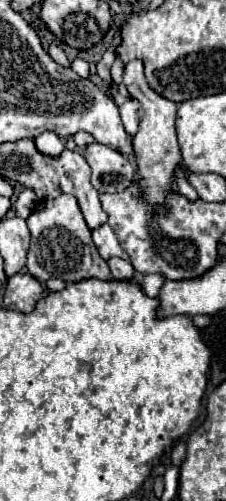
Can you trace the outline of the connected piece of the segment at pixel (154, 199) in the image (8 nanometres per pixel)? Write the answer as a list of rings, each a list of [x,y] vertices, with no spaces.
[[[131,61],[125,67],[123,73],[123,83],[129,89],[129,93],[143,105],[145,117],[141,119],[141,127],[137,135],[133,137],[135,143],[135,159],[137,159],[137,173],[135,181],[143,187],[143,195],[149,203],[153,205],[163,205],[165,195],[173,191],[173,171],[181,163],[181,149],[177,143],[175,135],[175,115],[177,115],[177,105],[161,95],[157,95],[145,81],[143,75],[143,63],[141,61]]]

